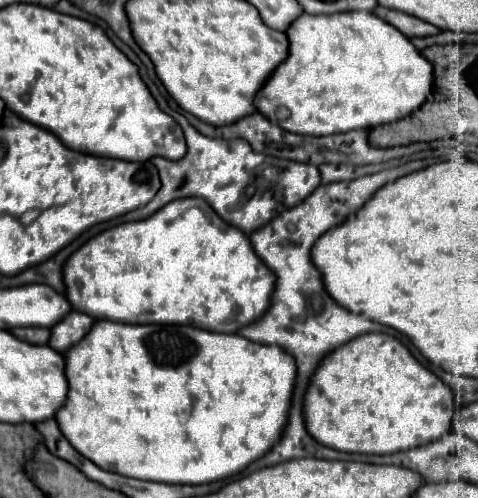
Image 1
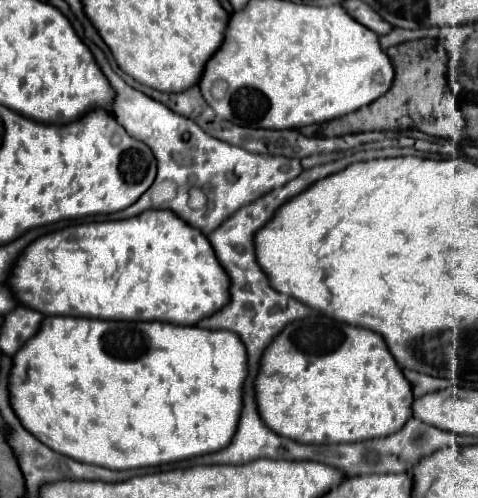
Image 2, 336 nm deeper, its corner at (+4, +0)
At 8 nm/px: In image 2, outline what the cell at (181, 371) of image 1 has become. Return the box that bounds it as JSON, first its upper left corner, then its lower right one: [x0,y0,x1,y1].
[9,316,247,470]

